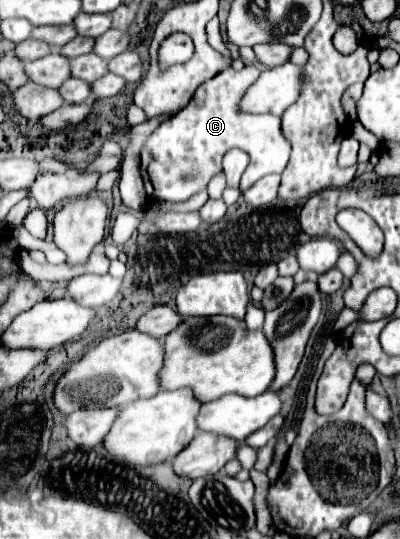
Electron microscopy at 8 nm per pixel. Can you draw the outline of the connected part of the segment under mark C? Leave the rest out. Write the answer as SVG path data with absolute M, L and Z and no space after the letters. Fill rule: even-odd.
M254 65L240 69L230 67L222 71L196 89L184 111L162 121L150 133L144 147L140 149L140 173L148 197L161 201L186 201L194 193L206 189L210 179L222 171L222 157L232 147L246 151L250 157L240 189L248 189L264 175L284 171L290 157L290 143L280 131L280 117L244 115L236 105L246 87L252 85L258 75L260 69Z

